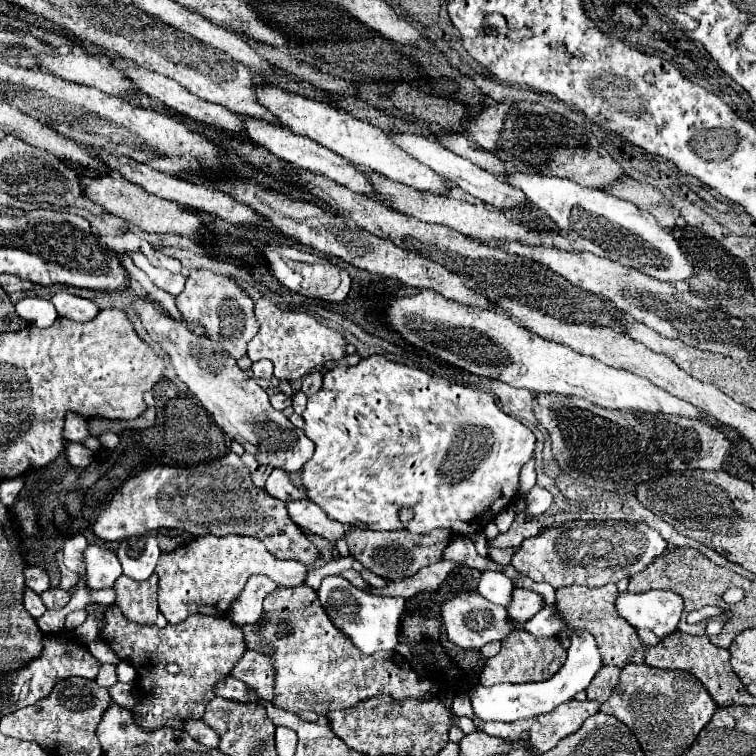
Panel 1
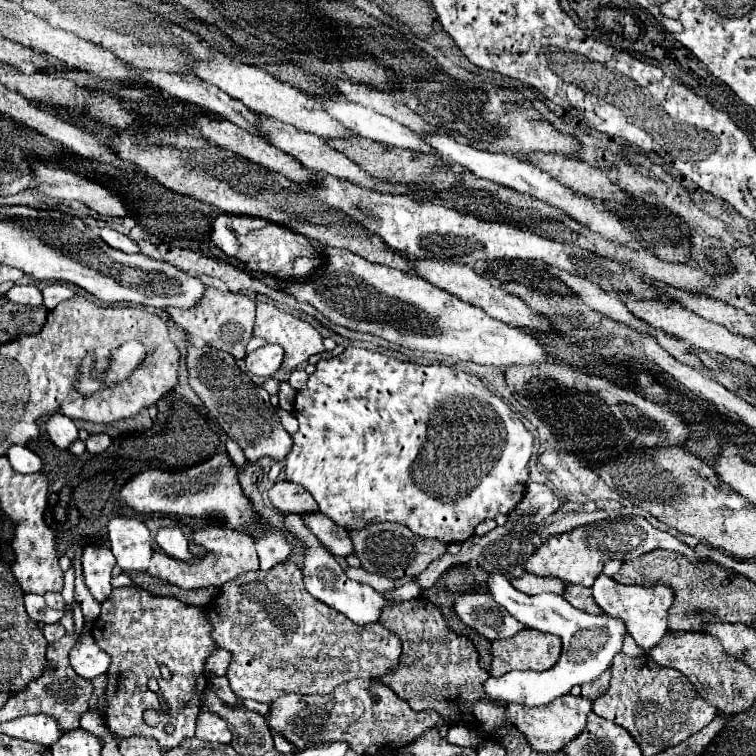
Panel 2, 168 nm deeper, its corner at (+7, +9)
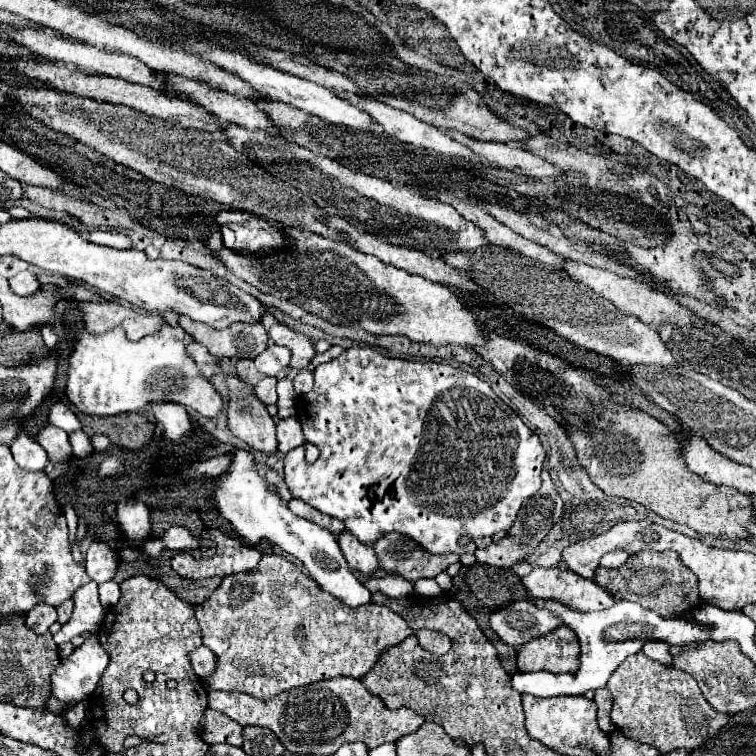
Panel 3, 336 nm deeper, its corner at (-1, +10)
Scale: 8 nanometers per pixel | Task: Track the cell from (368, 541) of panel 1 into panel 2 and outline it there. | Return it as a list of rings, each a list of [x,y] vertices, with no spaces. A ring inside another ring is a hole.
[[[368,524],[364,530],[350,532],[350,538],[364,570],[392,580],[416,578],[428,568],[430,562],[446,552],[446,546],[440,546],[440,542],[428,542],[428,538],[420,538],[400,524]]]

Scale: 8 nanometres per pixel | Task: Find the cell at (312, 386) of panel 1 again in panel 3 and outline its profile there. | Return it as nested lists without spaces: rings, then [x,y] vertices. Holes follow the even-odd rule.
[[[310,369],[298,371],[296,377],[294,377],[294,391],[298,395],[302,395],[302,393],[308,393],[312,387],[314,387],[314,375],[312,375],[312,371]]]

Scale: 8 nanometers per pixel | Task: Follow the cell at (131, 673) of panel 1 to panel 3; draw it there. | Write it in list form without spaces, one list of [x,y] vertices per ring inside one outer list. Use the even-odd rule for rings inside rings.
[[[92,633],[68,659],[62,659],[54,669],[52,695],[66,703],[86,699],[96,689],[104,669],[108,667],[108,661],[108,653],[104,653],[98,635]]]

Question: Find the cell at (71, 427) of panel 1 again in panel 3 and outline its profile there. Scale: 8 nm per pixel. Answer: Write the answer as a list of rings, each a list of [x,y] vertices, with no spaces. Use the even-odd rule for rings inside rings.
[[[46,425],[40,433],[38,433],[38,443],[46,449],[46,453],[50,455],[50,461],[66,461],[72,455],[72,447],[68,441],[68,433],[54,427],[54,425]]]

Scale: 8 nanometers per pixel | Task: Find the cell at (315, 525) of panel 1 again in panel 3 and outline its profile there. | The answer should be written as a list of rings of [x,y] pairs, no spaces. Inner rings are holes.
[[[348,531],[340,533],[340,537],[336,537],[336,539],[338,539],[338,545],[352,569],[362,571],[364,575],[378,569],[378,561],[376,561],[374,549],[370,545],[356,541],[356,537],[352,537],[352,533],[348,533]]]

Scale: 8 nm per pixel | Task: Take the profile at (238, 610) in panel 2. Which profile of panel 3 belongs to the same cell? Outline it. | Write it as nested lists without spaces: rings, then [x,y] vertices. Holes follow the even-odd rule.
[[[264,555],[260,559],[260,563],[256,565],[256,569],[248,571],[248,573],[240,573],[240,575],[230,575],[226,577],[220,587],[212,593],[212,597],[208,597],[202,605],[196,605],[196,619],[200,623],[200,629],[202,629],[202,637],[204,637],[204,645],[208,649],[212,649],[218,657],[218,667],[216,671],[212,673],[212,677],[208,679],[208,687],[210,689],[224,689],[224,691],[242,691],[242,693],[248,693],[256,699],[270,699],[270,697],[276,697],[288,689],[294,689],[294,687],[302,687],[302,685],[308,685],[308,683],[316,683],[316,681],[326,681],[326,679],[332,679],[332,677],[354,677],[354,679],[362,679],[370,669],[372,665],[376,665],[380,653],[386,653],[388,649],[392,649],[392,645],[400,645],[400,641],[404,641],[412,629],[408,629],[408,623],[404,619],[400,619],[392,609],[388,607],[382,607],[382,605],[376,605],[376,603],[368,603],[368,605],[362,605],[358,609],[350,609],[348,605],[336,601],[330,593],[322,591],[316,581],[312,577],[308,577],[300,567],[296,567],[292,561],[280,557],[280,555]]]

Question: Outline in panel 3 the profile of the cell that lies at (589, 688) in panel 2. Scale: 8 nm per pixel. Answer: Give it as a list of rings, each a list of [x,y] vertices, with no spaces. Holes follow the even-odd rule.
[[[602,687],[602,689],[596,689],[596,695],[594,695],[594,701],[598,705],[598,725],[602,731],[610,733],[614,727],[612,727],[612,721],[610,721],[610,709],[612,709],[612,693]]]

